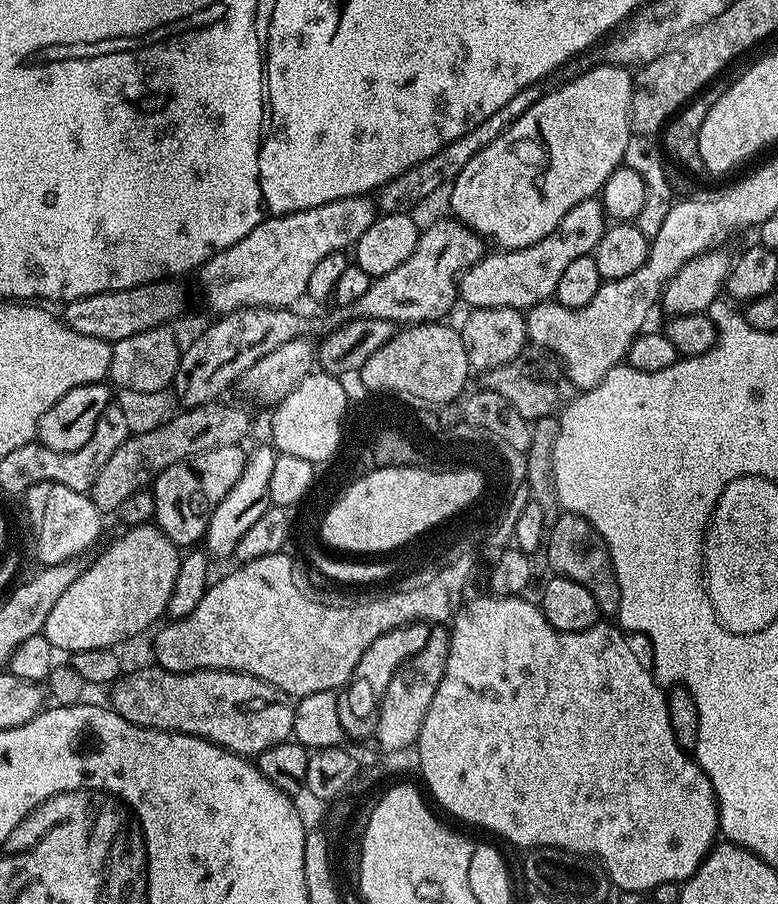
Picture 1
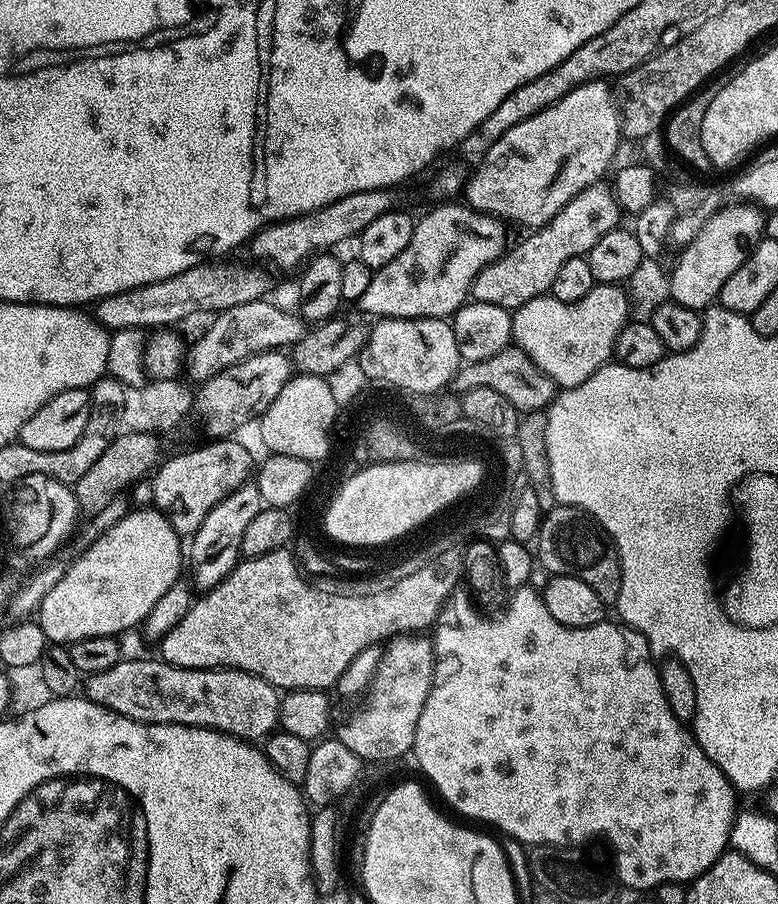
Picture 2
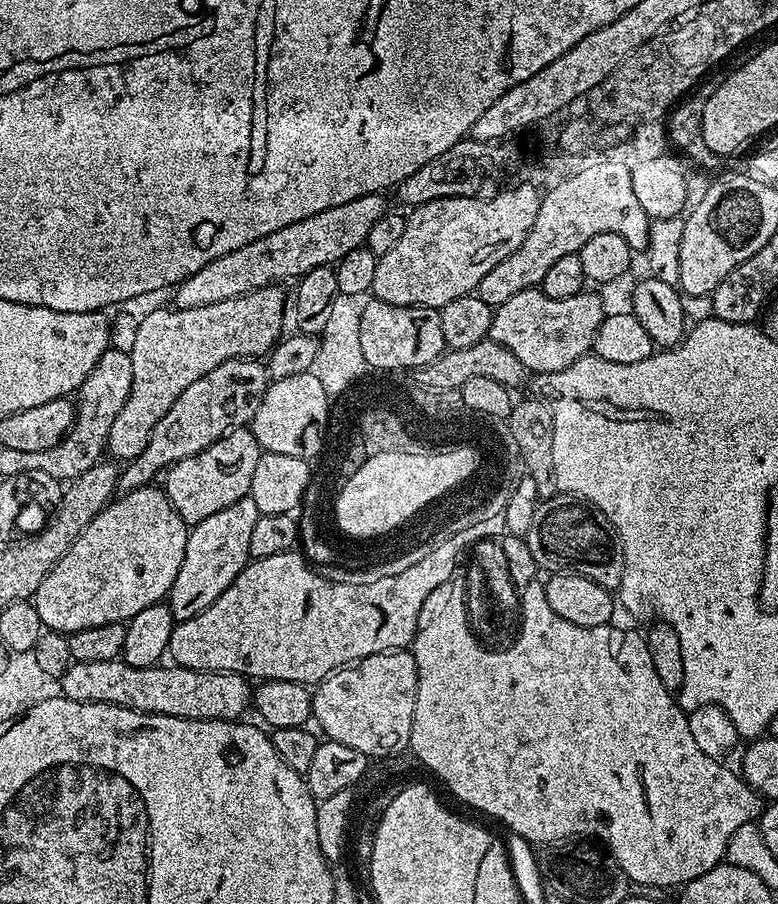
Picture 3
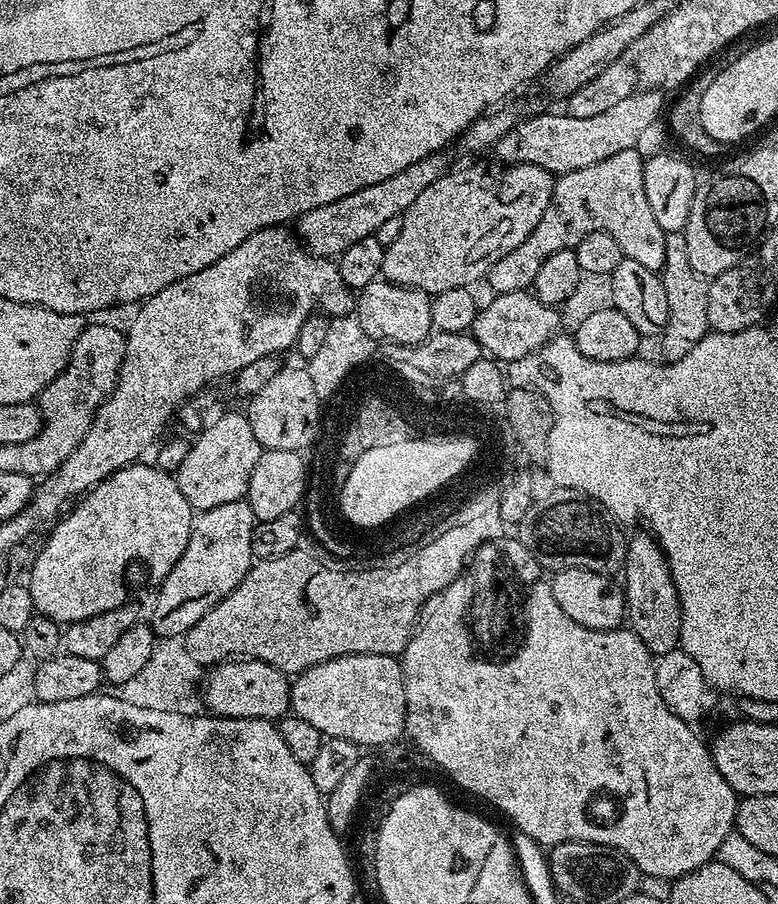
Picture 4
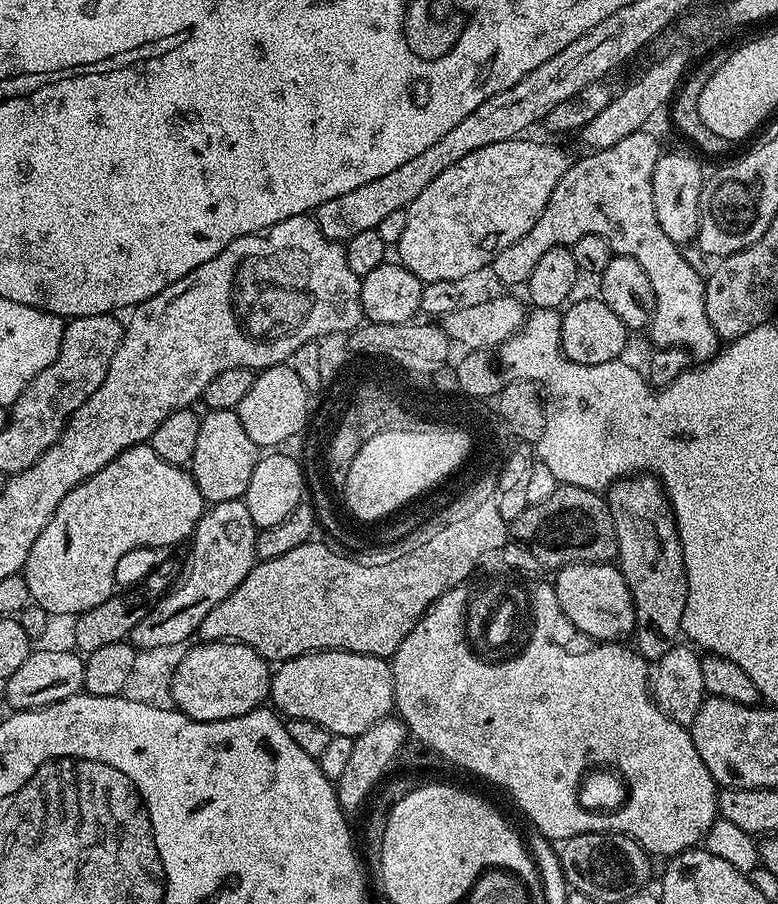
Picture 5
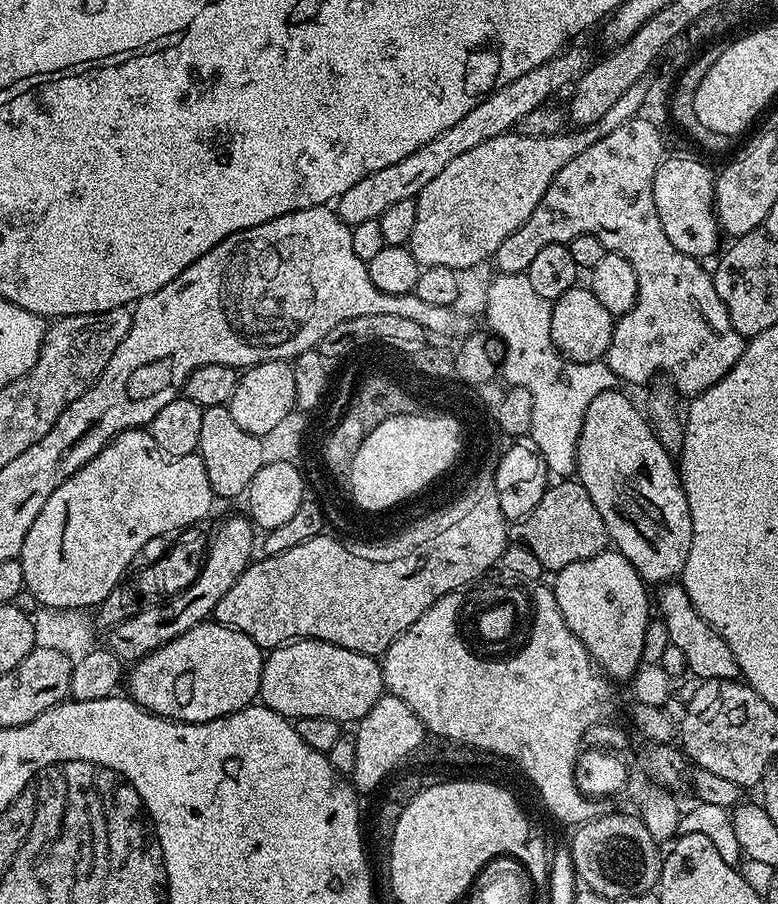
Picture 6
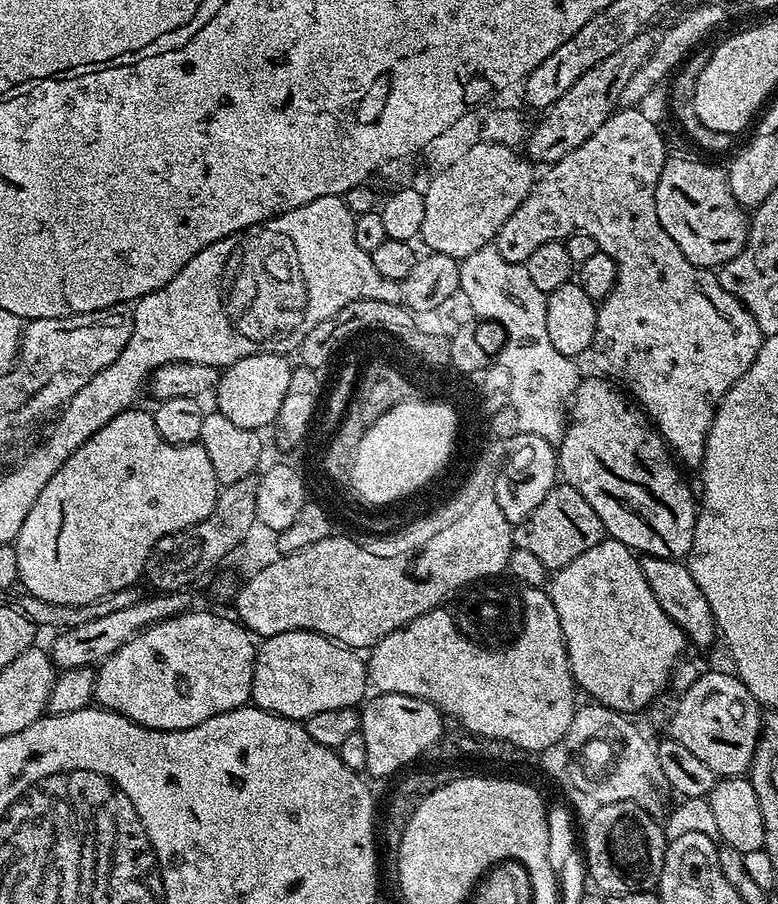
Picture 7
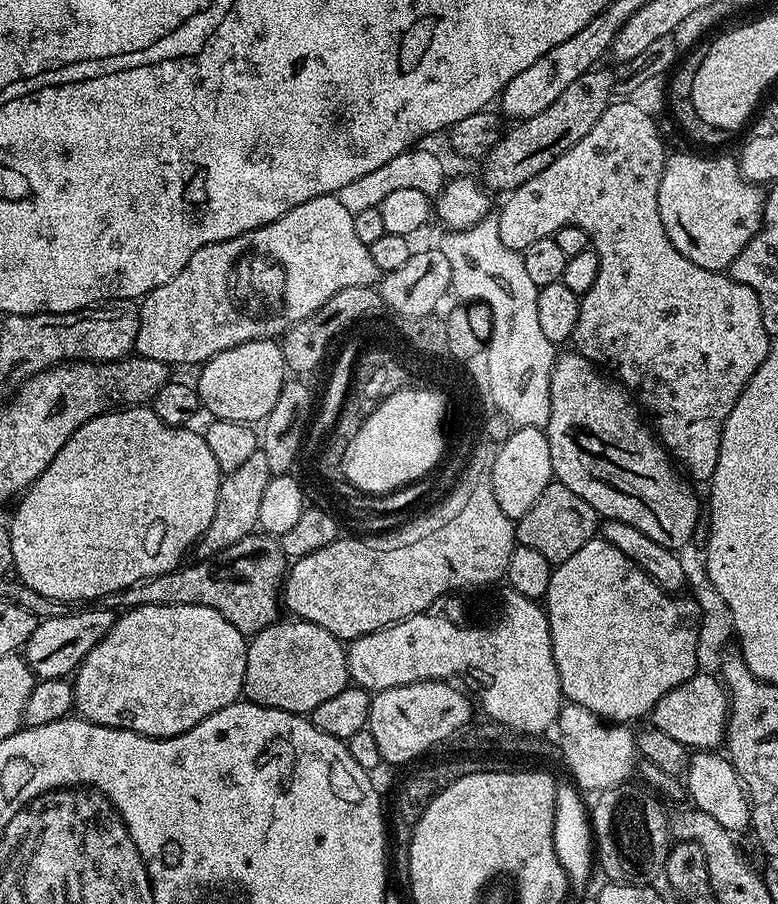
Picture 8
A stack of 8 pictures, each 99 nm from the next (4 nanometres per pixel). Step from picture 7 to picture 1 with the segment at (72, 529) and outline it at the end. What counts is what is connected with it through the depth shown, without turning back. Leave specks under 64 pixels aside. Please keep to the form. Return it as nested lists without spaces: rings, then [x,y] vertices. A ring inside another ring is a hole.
[[[155,523],[143,524],[137,528],[121,531],[121,533],[121,536],[118,537],[117,540],[93,562],[92,565],[89,563],[87,567],[85,567],[84,572],[77,581],[74,582],[72,586],[67,587],[66,592],[58,598],[58,602],[56,602],[54,608],[50,610],[42,634],[50,643],[52,643],[53,649],[60,651],[61,648],[61,650],[64,651],[64,654],[71,654],[73,652],[84,650],[98,650],[99,648],[115,649],[117,645],[123,643],[124,640],[134,637],[134,635],[139,632],[151,629],[154,625],[152,623],[154,623],[160,615],[163,617],[165,613],[167,613],[168,599],[174,590],[174,578],[178,578],[178,566],[182,559],[181,549],[175,544],[175,542],[173,542],[173,540],[166,538],[166,534],[161,532],[160,529],[156,527]]]

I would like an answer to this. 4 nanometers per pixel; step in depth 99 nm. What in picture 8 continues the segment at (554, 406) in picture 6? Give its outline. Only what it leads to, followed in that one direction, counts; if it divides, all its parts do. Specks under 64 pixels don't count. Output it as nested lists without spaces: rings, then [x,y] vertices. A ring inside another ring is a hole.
[[[491,219],[479,220],[472,228],[463,232],[452,232],[442,243],[442,250],[450,261],[453,293],[465,296],[468,300],[485,300],[492,311],[492,337],[487,337],[486,347],[490,350],[490,375],[492,392],[500,400],[500,408],[508,411],[509,422],[517,428],[544,428],[550,418],[550,378],[552,365],[558,355],[557,345],[542,334],[538,323],[538,294],[540,289],[534,286],[530,273],[526,271],[526,262],[521,253],[502,246],[502,238]]]

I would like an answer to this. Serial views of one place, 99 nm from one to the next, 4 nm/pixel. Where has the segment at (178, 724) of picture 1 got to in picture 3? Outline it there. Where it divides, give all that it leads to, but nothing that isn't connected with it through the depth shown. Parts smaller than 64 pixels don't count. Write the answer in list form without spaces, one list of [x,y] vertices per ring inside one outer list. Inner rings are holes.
[[[122,658],[100,662],[78,661],[72,662],[58,681],[63,696],[74,702],[117,704],[139,712],[187,720],[240,720],[253,703],[254,692],[249,681],[236,672],[199,672],[189,668],[164,667],[135,668]]]

